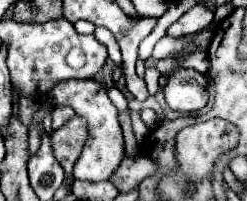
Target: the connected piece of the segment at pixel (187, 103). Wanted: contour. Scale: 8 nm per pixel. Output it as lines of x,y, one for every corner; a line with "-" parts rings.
171,74
167,78
163,94
171,110
193,114
207,104
207,78
203,74
197,74
195,78
179,80
175,74

